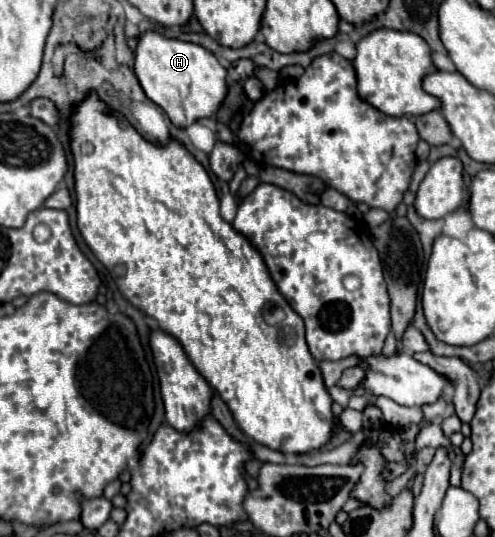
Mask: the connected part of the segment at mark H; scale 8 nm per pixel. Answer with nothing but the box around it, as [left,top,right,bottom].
[135,32,227,128]

